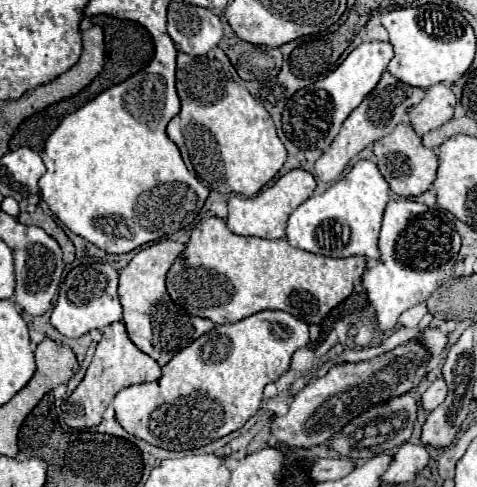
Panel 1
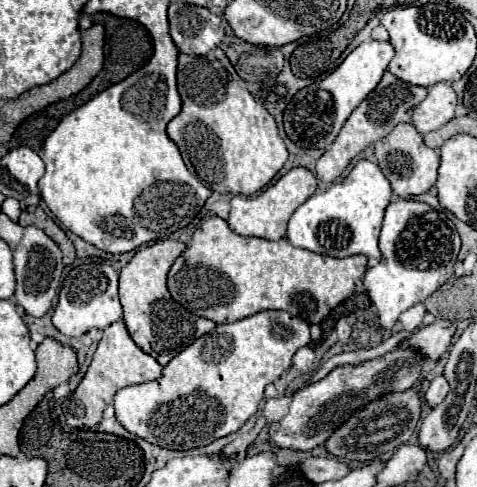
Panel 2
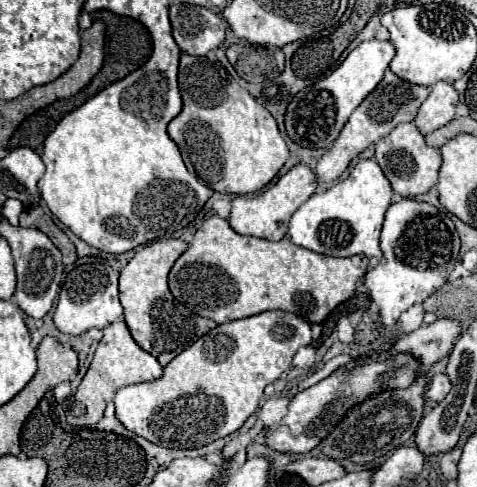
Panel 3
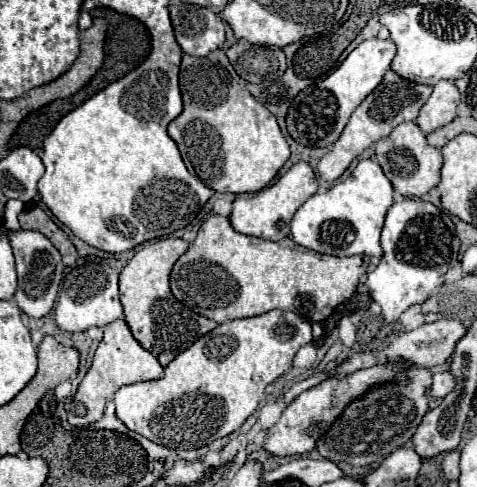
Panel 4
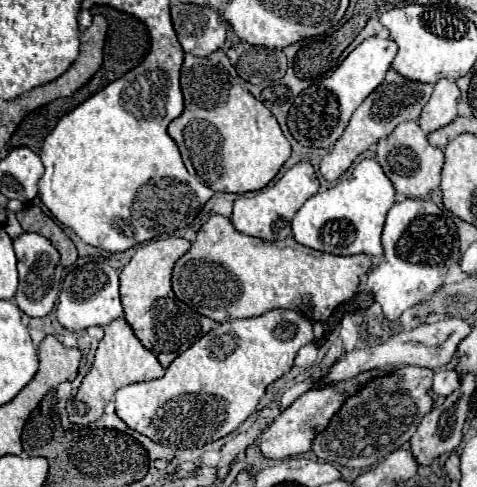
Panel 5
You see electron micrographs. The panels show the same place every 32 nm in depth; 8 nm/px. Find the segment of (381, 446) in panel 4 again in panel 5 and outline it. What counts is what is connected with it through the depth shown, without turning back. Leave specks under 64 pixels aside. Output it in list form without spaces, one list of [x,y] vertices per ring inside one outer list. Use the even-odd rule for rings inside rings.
[[[400,366],[384,378],[368,382],[358,394],[350,396],[332,418],[326,432],[316,436],[312,452],[330,464],[344,464],[352,468],[372,466],[390,452],[402,448],[416,432],[424,414],[432,410],[432,370],[416,366]]]

